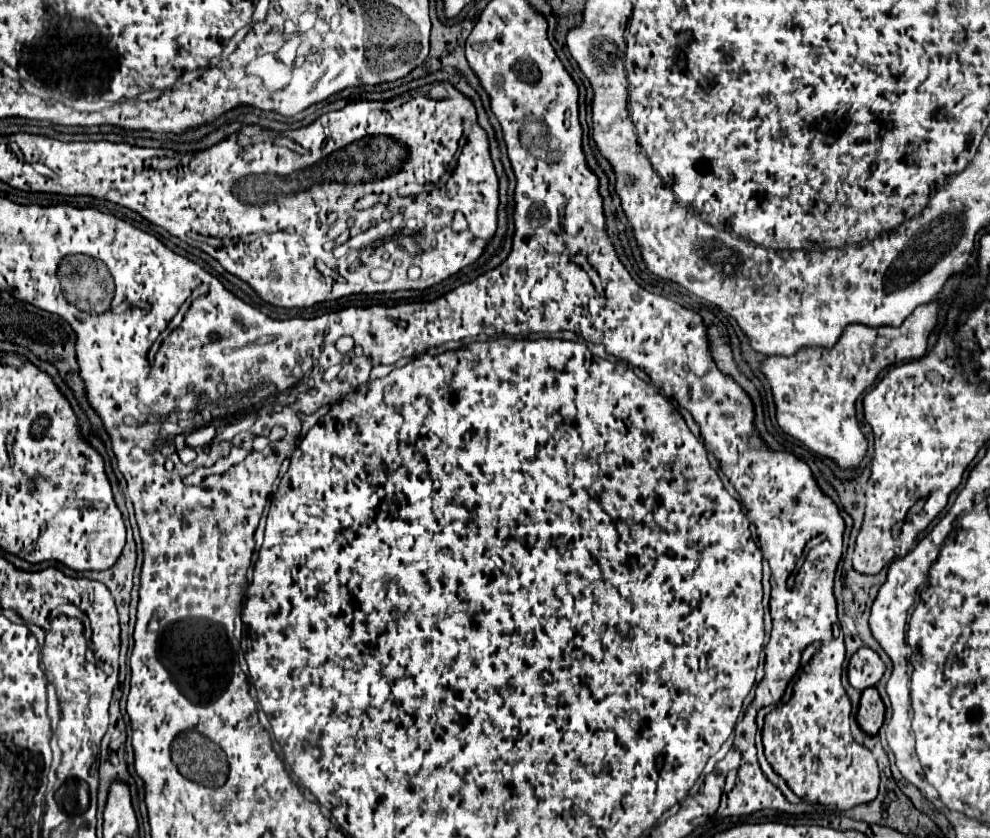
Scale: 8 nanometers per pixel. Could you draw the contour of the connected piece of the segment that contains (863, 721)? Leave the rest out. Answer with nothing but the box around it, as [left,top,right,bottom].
[856,688,884,736]

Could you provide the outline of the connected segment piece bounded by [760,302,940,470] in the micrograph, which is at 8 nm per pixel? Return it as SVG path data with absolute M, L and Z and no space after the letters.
M928 302L918 306L900 326L864 326L864 324L848 324L844 328L844 334L838 338L836 346L824 348L824 346L808 346L808 350L798 350L792 356L766 356L760 364L762 374L770 382L772 388L772 398L776 406L776 422L778 426L806 444L812 452L820 456L828 456L834 460L842 470L856 470L868 450L868 442L858 426L856 420L856 400L858 396L874 384L878 374L902 360L914 360L924 356L926 346L928 346L928 336L934 332L938 324L938 312L940 304L938 302Z

